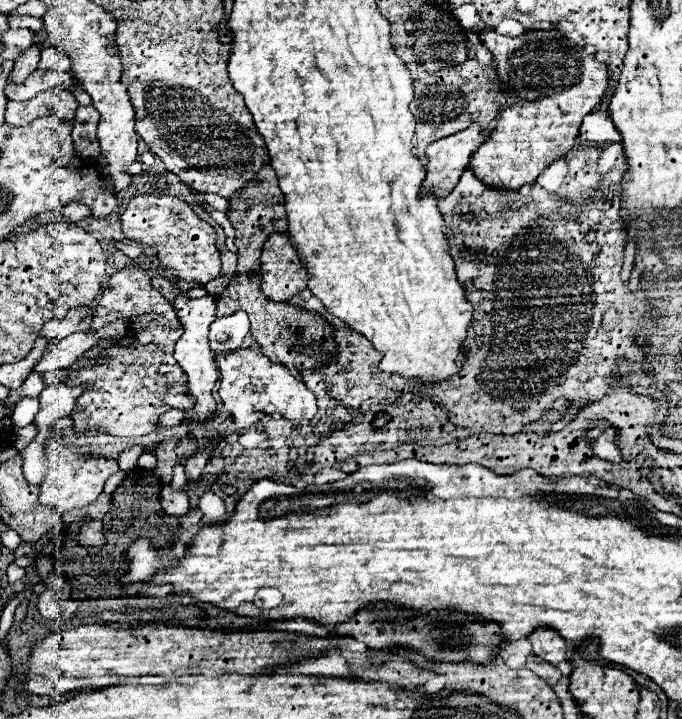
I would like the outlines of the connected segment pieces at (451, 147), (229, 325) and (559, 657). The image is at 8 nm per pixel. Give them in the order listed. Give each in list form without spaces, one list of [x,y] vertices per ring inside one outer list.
[[[472,124],[470,128],[466,128],[458,134],[452,134],[452,136],[438,140],[438,142],[432,142],[426,148],[428,162],[426,162],[426,178],[422,184],[422,194],[432,192],[436,198],[446,198],[454,190],[454,186],[458,184],[462,172],[468,168],[470,156],[474,154],[474,150],[478,150],[478,146],[486,140],[486,136],[488,136],[486,130],[482,130],[478,124]]]
[[[236,312],[226,318],[214,320],[210,326],[210,348],[214,352],[230,352],[238,350],[242,346],[242,340],[250,332],[248,324],[248,314],[246,312]]]
[[[538,628],[528,640],[532,642],[532,652],[552,666],[558,666],[566,658],[566,642],[556,632],[550,632],[550,628]]]

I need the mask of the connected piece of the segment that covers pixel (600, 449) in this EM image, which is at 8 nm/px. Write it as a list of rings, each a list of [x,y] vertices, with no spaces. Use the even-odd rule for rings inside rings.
[[[598,424],[594,432],[590,432],[590,440],[594,440],[594,454],[602,460],[622,462],[618,456],[618,446],[614,444],[614,430],[606,428],[606,424]]]

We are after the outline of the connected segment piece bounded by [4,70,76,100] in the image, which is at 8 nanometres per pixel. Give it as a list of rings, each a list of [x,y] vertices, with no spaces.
[[[34,70],[24,82],[14,84],[12,80],[6,84],[4,94],[8,100],[30,100],[32,96],[36,96],[38,92],[46,90],[46,88],[54,88],[54,86],[62,86],[62,88],[72,88],[76,84],[74,76],[70,76],[70,72],[58,72],[58,70]]]

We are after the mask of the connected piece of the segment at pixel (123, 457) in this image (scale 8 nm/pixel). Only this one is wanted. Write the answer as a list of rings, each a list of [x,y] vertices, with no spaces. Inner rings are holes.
[[[139,445],[130,447],[122,451],[118,457],[118,465],[121,470],[130,472],[137,466],[139,456],[144,452]]]

